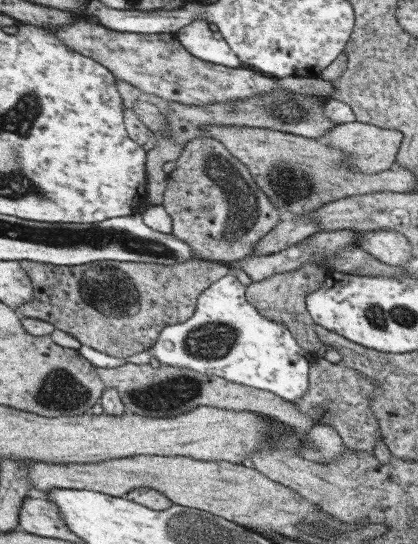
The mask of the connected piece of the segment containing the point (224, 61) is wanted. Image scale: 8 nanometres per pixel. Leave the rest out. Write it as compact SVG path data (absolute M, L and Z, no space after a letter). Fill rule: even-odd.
M197 17L189 25L177 29L175 35L177 35L179 43L187 49L187 53L191 53L193 57L197 57L201 61L209 61L209 63L225 65L225 67L233 67L233 69L247 67L231 51L231 47L221 37L221 33L209 31L209 25L205 23L203 17Z

